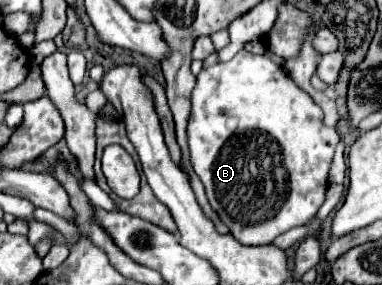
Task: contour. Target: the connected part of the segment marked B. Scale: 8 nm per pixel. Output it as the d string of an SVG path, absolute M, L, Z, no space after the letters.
M242 49L234 59L204 67L196 75L188 123L190 161L206 187L212 209L242 245L272 243L278 235L298 225L310 225L310 231L318 229L320 221L314 215L324 201L328 169L338 141L336 129L324 125L322 109L312 97L298 89L284 69L264 55L252 55Z

